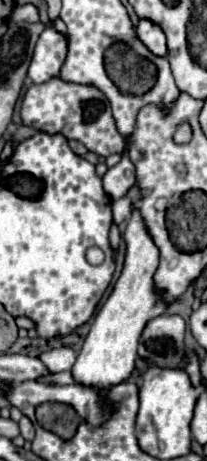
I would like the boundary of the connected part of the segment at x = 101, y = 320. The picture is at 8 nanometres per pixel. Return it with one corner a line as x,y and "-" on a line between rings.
132,211
132,217
128,221
128,227
124,231
126,241
126,259
120,279
116,281
110,297
98,311
90,333
84,341
84,347
72,367
72,375
76,383
82,385
96,385
96,387
110,387
116,383
122,383
130,377
134,363
136,363
136,347
142,329
146,323
168,309
168,301
162,295
162,291
154,285
154,273
158,267
160,251
156,243
152,243
152,237
148,235
148,229
144,227
144,219
140,211

